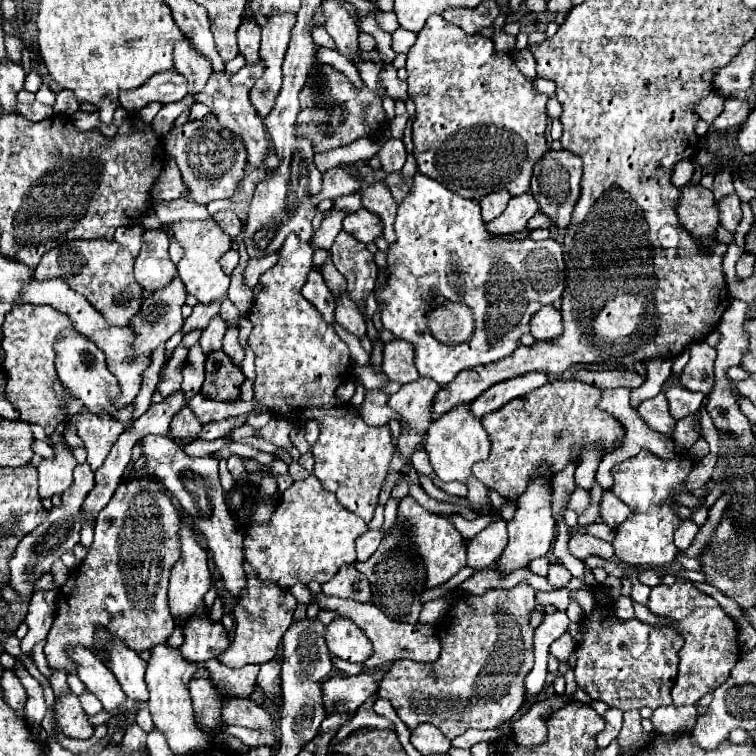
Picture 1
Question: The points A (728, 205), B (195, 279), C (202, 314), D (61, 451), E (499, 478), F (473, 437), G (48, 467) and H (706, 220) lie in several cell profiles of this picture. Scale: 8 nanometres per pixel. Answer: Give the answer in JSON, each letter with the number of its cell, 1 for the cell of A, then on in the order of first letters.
{"A":1,"B":2,"C":3,"D":4,"E":5,"F":6,"G":4,"H":7}

